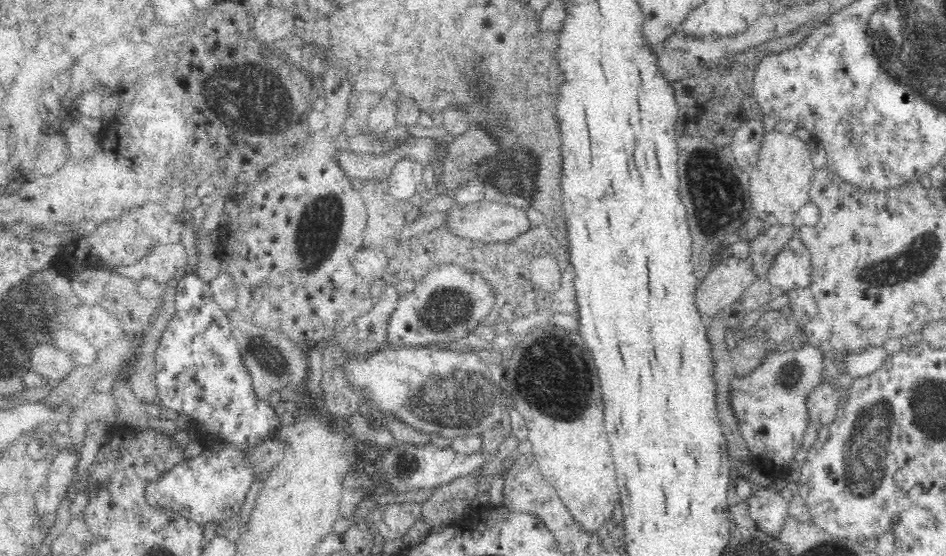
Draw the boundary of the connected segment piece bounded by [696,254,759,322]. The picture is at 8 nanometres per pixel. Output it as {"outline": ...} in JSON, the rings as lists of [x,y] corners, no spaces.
{"outline":[[[730,254],[719,265],[712,268],[712,272],[698,288],[696,292],[698,312],[709,322],[712,313],[733,307],[735,296],[758,279],[750,256],[736,258]]]}

